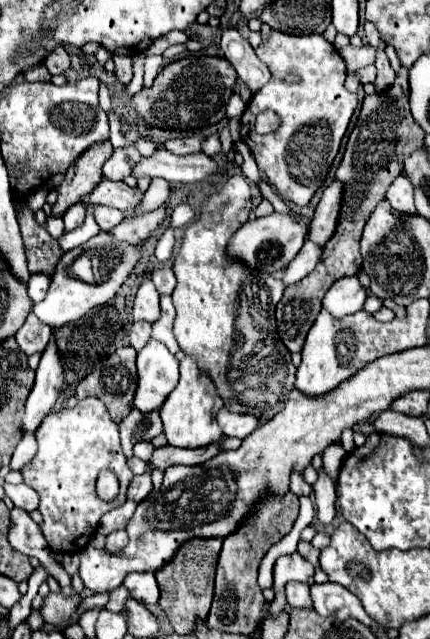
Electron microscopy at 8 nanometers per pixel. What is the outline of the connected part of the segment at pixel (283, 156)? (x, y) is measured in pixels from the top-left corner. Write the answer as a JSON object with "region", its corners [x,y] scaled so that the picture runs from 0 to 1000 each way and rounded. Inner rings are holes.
{"region":[[[633,45],[623,61],[595,74],[595,86],[623,102],[633,121],[591,146],[563,180],[563,221],[581,230],[605,271],[619,274],[656,311],[712,321],[758,280],[833,164],[833,149],[805,139],[805,99],[744,52],[684,58]],[[674,117],[693,121],[693,127],[670,130],[665,121]],[[619,171],[651,183],[651,199],[637,208],[605,211],[591,202],[591,189]]]}

